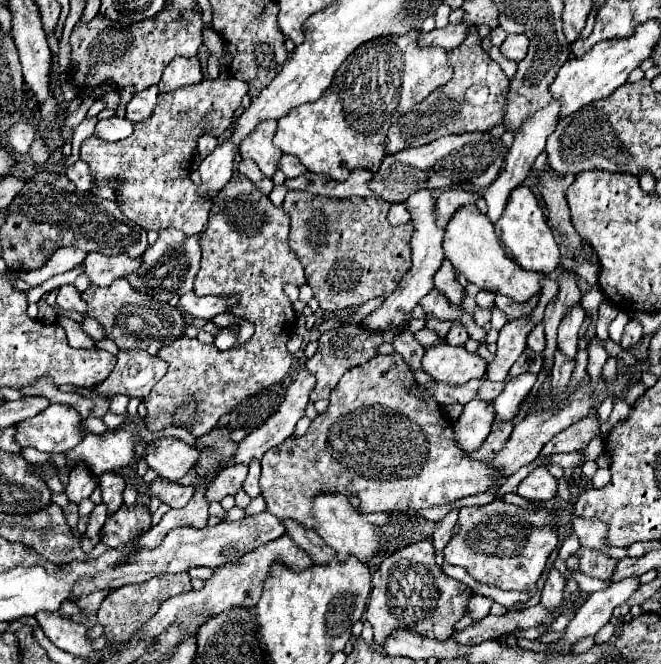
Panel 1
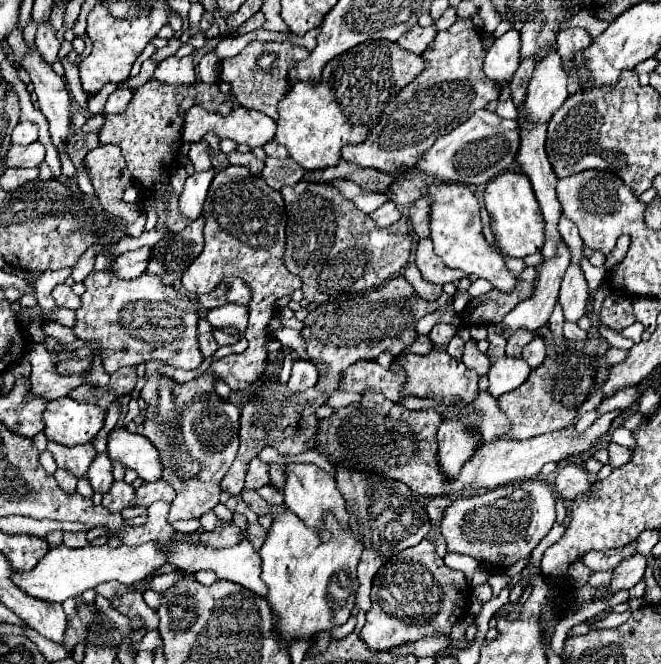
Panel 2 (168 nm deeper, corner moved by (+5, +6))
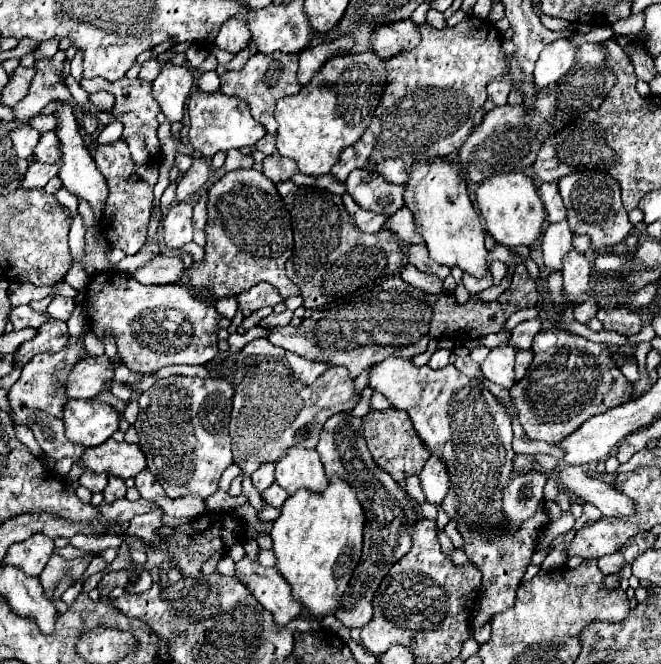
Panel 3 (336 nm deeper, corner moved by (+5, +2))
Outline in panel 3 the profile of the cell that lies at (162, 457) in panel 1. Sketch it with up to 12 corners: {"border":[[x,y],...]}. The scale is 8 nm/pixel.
{"border":[[106,440],[86,448],[86,470],[134,478],[146,470],[138,444]]}

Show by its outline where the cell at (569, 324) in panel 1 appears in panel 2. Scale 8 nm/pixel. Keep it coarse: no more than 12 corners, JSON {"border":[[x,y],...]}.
{"border":[[578,264],[562,278],[558,302],[564,318],[578,322],[586,314],[588,292]]}

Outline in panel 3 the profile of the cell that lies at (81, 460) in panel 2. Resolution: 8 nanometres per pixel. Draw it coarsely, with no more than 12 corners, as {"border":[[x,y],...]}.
{"border":[[38,412],[30,430],[52,460],[78,462],[84,448],[70,444],[60,418]]}

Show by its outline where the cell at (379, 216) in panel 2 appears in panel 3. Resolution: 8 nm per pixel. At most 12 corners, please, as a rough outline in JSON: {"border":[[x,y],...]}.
{"border":[[350,194],[342,202],[362,232],[380,232],[386,214],[362,210]]}

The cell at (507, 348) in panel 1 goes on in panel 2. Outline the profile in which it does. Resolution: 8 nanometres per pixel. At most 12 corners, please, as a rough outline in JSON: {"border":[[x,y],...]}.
{"border":[[562,240],[554,258],[538,266],[538,288],[520,302],[496,332],[548,324],[568,264]]}

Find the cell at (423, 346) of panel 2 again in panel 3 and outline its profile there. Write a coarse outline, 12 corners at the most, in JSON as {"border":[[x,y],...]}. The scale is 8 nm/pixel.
{"border":[[436,348],[428,360],[430,368],[444,368],[450,350]]}

